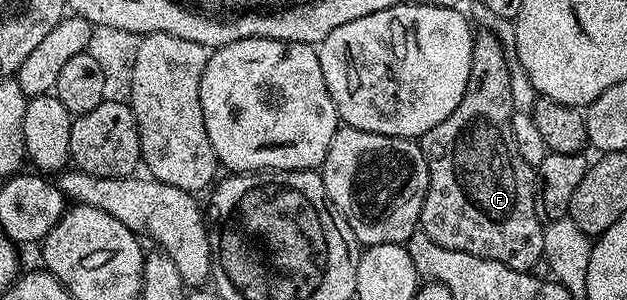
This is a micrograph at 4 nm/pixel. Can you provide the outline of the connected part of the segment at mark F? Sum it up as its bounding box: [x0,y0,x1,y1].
[419,32,545,271]

